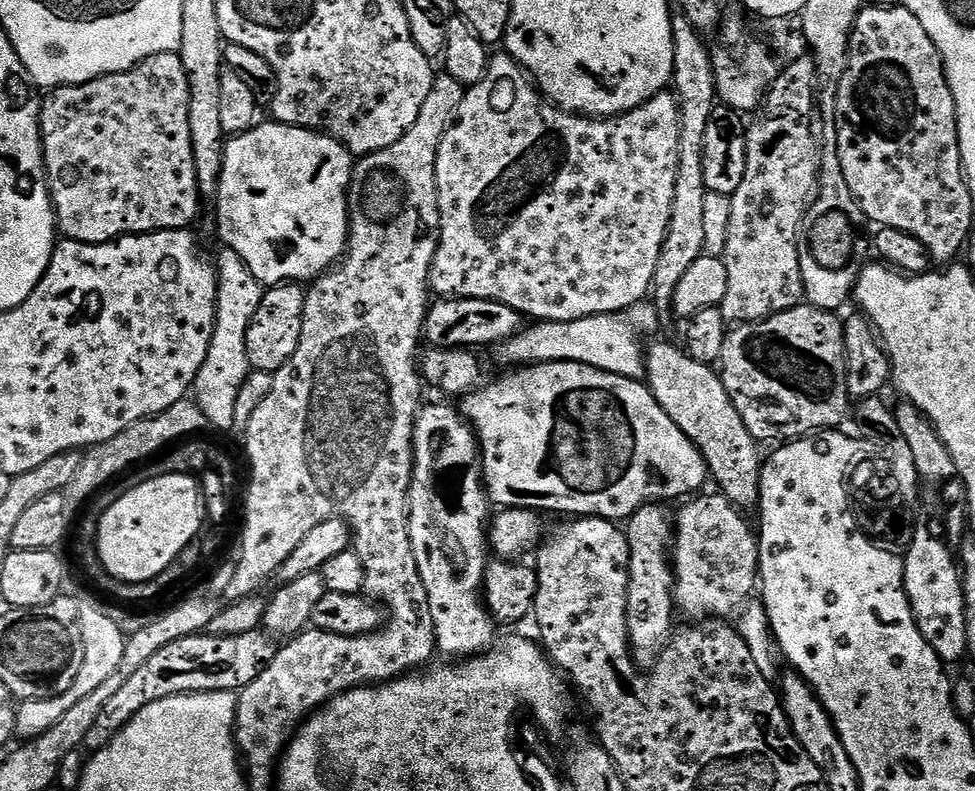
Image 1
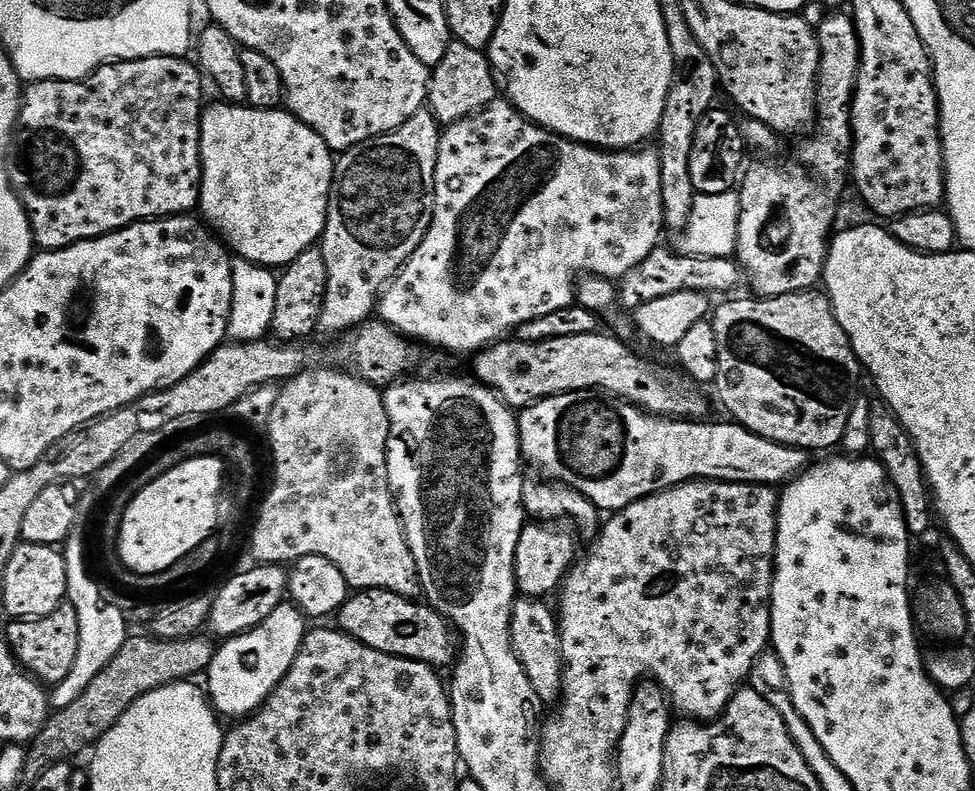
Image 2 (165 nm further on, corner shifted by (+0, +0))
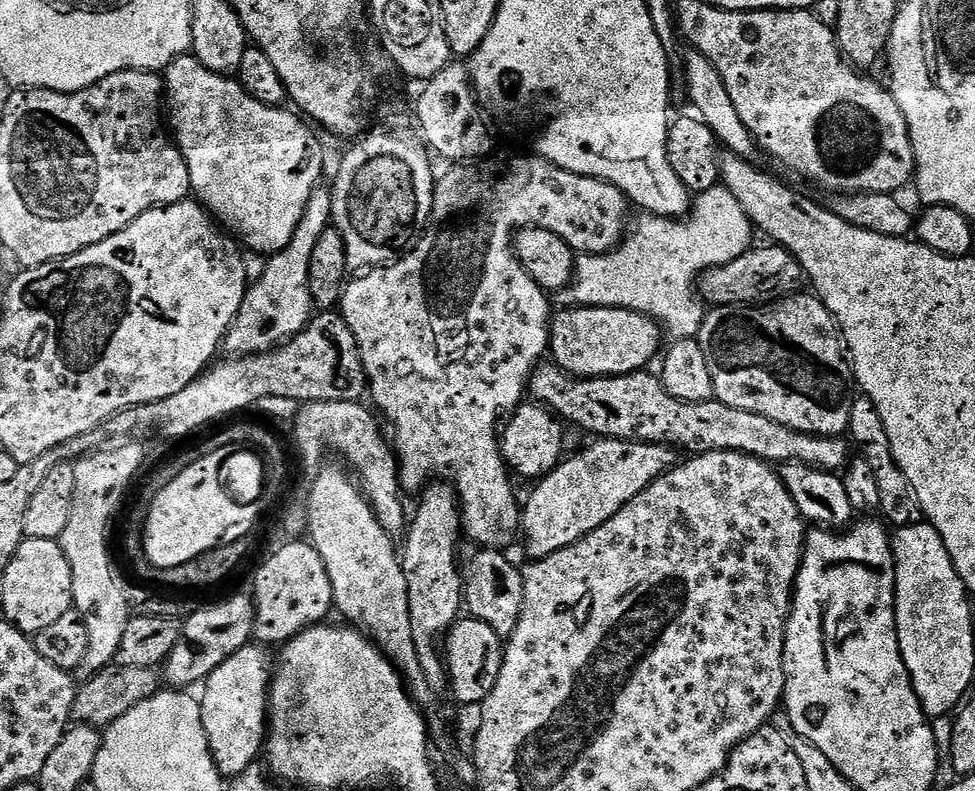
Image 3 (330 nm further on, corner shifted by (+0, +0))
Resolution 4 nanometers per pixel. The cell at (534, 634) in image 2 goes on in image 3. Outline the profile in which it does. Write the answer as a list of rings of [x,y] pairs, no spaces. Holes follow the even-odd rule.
[[[483,546],[472,551],[476,552],[470,553],[468,561],[462,564],[462,600],[467,615],[471,619],[486,622],[486,626],[490,626],[502,638],[507,638],[516,631],[524,609],[524,573],[503,556],[503,551]]]

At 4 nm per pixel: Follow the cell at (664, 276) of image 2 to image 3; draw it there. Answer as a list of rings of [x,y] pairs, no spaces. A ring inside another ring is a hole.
[[[753,246],[734,262],[726,262],[705,272],[698,281],[698,292],[712,306],[764,306],[799,293],[800,280],[805,279],[803,268],[785,248]]]

